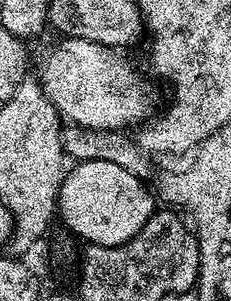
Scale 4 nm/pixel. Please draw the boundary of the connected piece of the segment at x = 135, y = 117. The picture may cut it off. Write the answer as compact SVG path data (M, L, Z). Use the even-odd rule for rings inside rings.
M66 38L61 41L63 44L58 44L50 52L50 57L42 64L42 74L40 74L40 81L43 90L46 92L46 96L54 104L58 115L62 117L63 121L69 122L70 124L78 124L81 128L95 128L96 130L108 130L109 132L116 132L119 130L129 129L129 124L133 126L141 125L143 122L151 119L152 113L150 111L154 108L154 96L150 93L150 84L141 76L140 73L134 69L132 61L126 57L117 48L109 48L103 44L97 44L96 42L88 42L87 40L75 40L73 38Z

